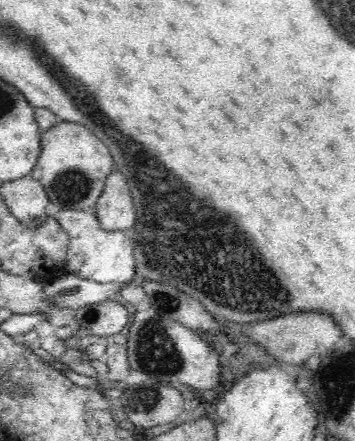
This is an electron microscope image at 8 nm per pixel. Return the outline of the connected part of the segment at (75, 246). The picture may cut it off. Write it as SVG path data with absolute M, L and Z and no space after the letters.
M61 210L56 214L58 223L68 233L69 245L66 259L68 272L97 282L122 282L128 284L135 275L134 232L108 231L100 226L94 210Z

